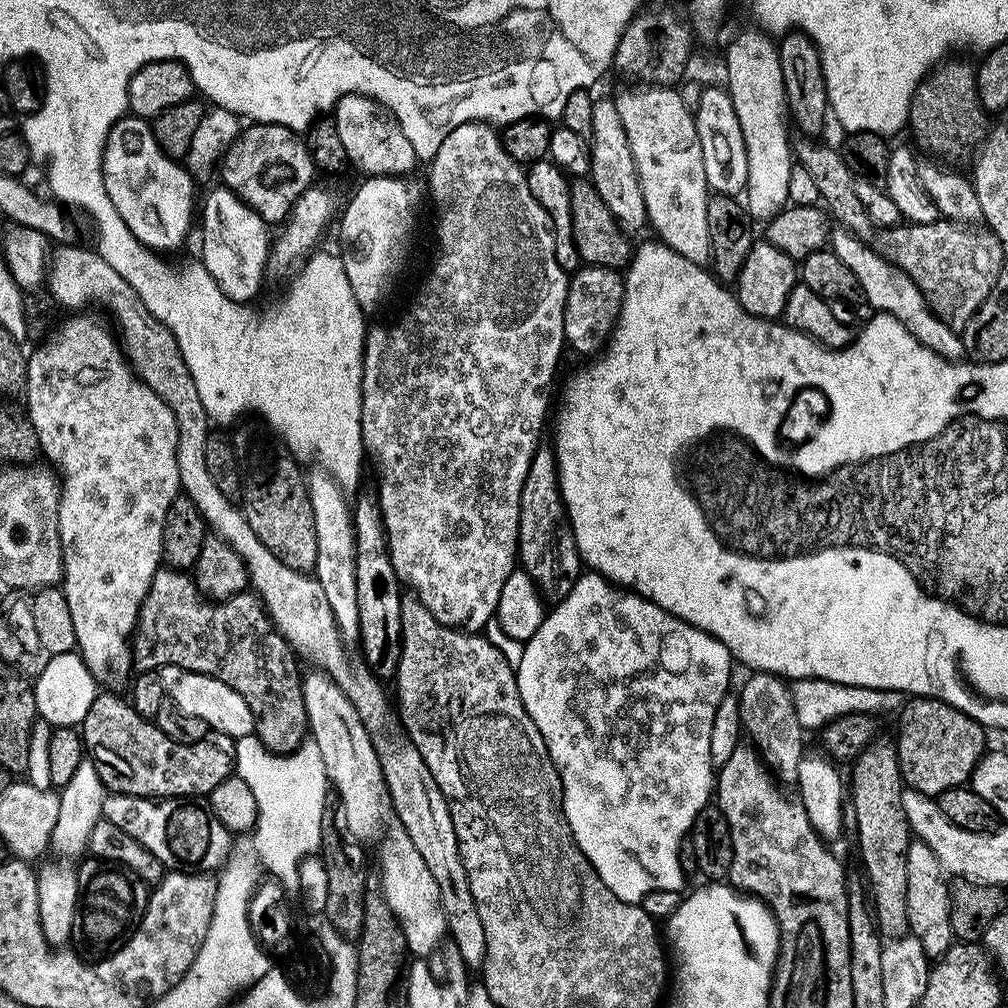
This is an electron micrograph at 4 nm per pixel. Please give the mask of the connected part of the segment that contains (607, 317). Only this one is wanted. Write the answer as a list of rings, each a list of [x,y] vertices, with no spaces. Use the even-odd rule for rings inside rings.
[[[589,264],[576,269],[568,281],[564,307],[564,343],[583,358],[592,358],[607,345],[624,301],[625,277],[615,268]]]

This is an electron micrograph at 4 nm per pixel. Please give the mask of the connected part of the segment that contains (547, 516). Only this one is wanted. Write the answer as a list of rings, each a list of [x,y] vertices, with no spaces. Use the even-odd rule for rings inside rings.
[[[537,447],[534,458],[530,462],[530,470],[526,474],[526,482],[522,482],[522,498],[520,499],[520,525],[518,526],[518,564],[525,574],[536,583],[540,595],[548,602],[559,602],[570,594],[576,580],[582,574],[580,551],[574,538],[572,523],[560,493],[560,475],[556,472],[556,453],[551,447]]]

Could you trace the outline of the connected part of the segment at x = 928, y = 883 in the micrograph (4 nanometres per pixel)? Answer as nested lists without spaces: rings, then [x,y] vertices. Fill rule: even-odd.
[[[913,839],[906,854],[907,891],[906,910],[909,911],[911,935],[922,942],[924,953],[929,958],[939,958],[954,943],[950,926],[950,898],[948,897],[949,881],[941,868],[934,850],[926,842]]]

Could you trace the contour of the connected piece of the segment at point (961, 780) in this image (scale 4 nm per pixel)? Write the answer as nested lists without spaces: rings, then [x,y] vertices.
[[[930,696],[912,698],[898,713],[900,733],[894,736],[903,783],[916,792],[938,798],[946,790],[965,787],[986,753],[986,729],[962,710]]]

